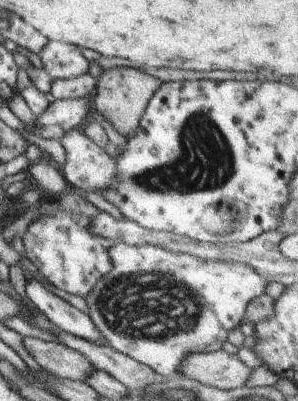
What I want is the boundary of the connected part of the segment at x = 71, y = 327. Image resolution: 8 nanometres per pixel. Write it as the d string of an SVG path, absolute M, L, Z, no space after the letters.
M42 275L41 280L35 276L26 281L25 294L36 306L38 312L53 326L62 332L78 337L90 344L108 345L99 330L92 324L86 314L78 311L60 297L52 293L45 284L52 286Z

